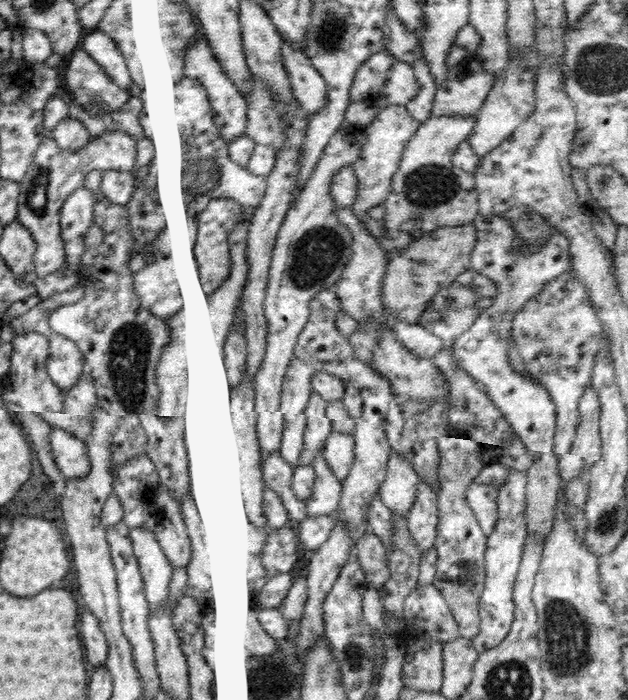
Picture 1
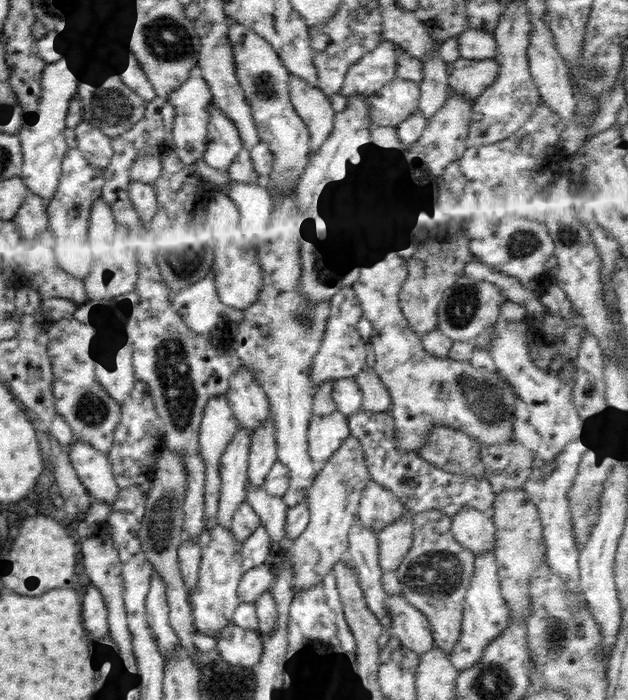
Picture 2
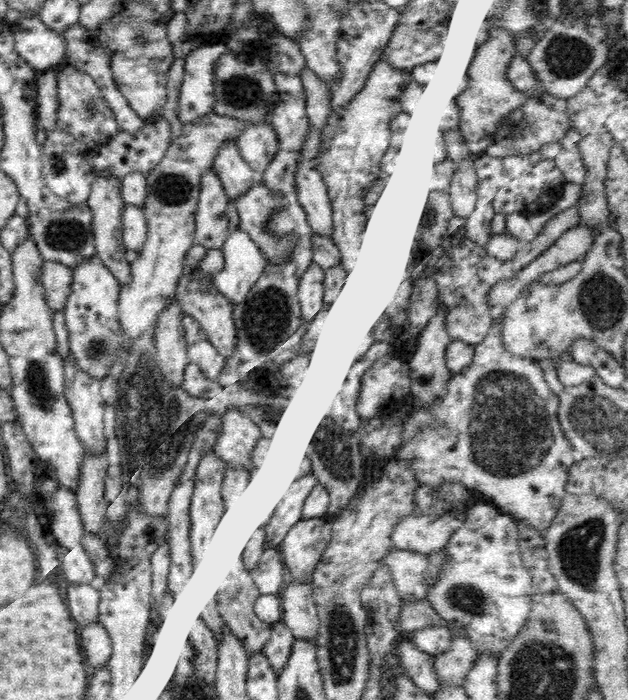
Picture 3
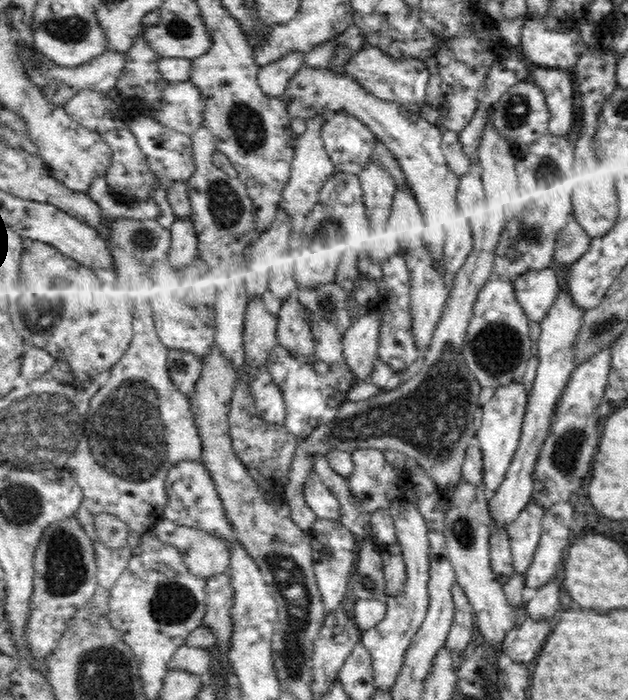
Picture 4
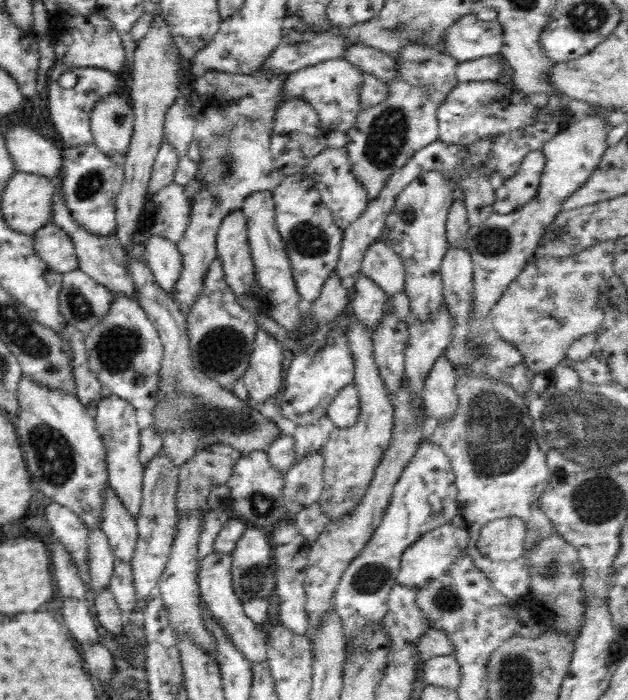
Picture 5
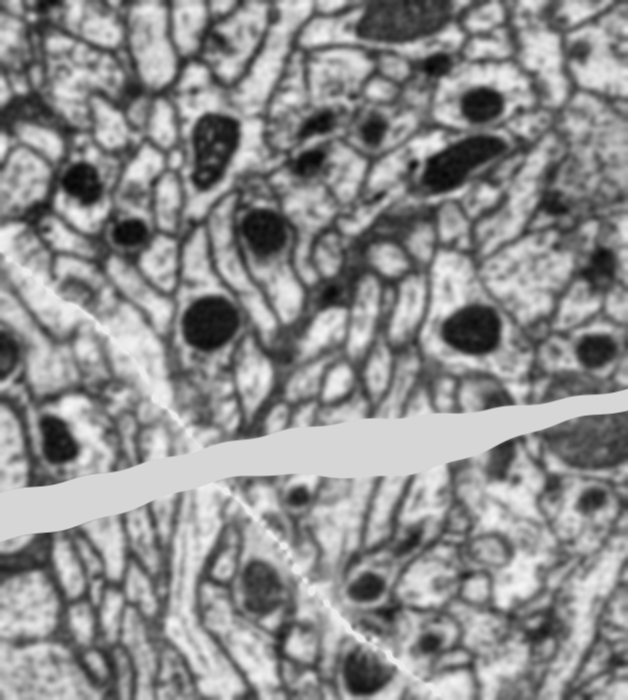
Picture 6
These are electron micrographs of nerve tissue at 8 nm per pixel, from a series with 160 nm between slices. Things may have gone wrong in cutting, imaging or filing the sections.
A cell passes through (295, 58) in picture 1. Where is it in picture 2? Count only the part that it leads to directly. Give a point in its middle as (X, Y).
(309, 102)

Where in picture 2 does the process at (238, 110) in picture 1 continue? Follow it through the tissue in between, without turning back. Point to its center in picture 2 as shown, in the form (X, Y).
(225, 143)

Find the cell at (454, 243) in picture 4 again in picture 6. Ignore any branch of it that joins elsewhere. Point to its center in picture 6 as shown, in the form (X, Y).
(159, 259)

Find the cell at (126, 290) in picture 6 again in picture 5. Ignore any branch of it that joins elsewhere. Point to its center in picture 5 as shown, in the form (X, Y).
(101, 257)

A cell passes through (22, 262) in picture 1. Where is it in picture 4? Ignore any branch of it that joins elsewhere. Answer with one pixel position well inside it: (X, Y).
(536, 291)

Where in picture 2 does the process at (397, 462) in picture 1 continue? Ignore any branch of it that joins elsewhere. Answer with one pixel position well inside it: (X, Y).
(379, 508)

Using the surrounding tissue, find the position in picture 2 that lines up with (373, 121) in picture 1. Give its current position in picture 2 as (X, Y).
(365, 125)

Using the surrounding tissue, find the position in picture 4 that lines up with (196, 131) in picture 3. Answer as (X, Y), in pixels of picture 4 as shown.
(411, 129)

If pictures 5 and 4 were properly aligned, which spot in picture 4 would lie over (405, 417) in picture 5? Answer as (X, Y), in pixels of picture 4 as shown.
(214, 418)

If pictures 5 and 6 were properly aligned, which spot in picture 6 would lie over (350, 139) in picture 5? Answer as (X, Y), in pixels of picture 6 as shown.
(342, 124)

